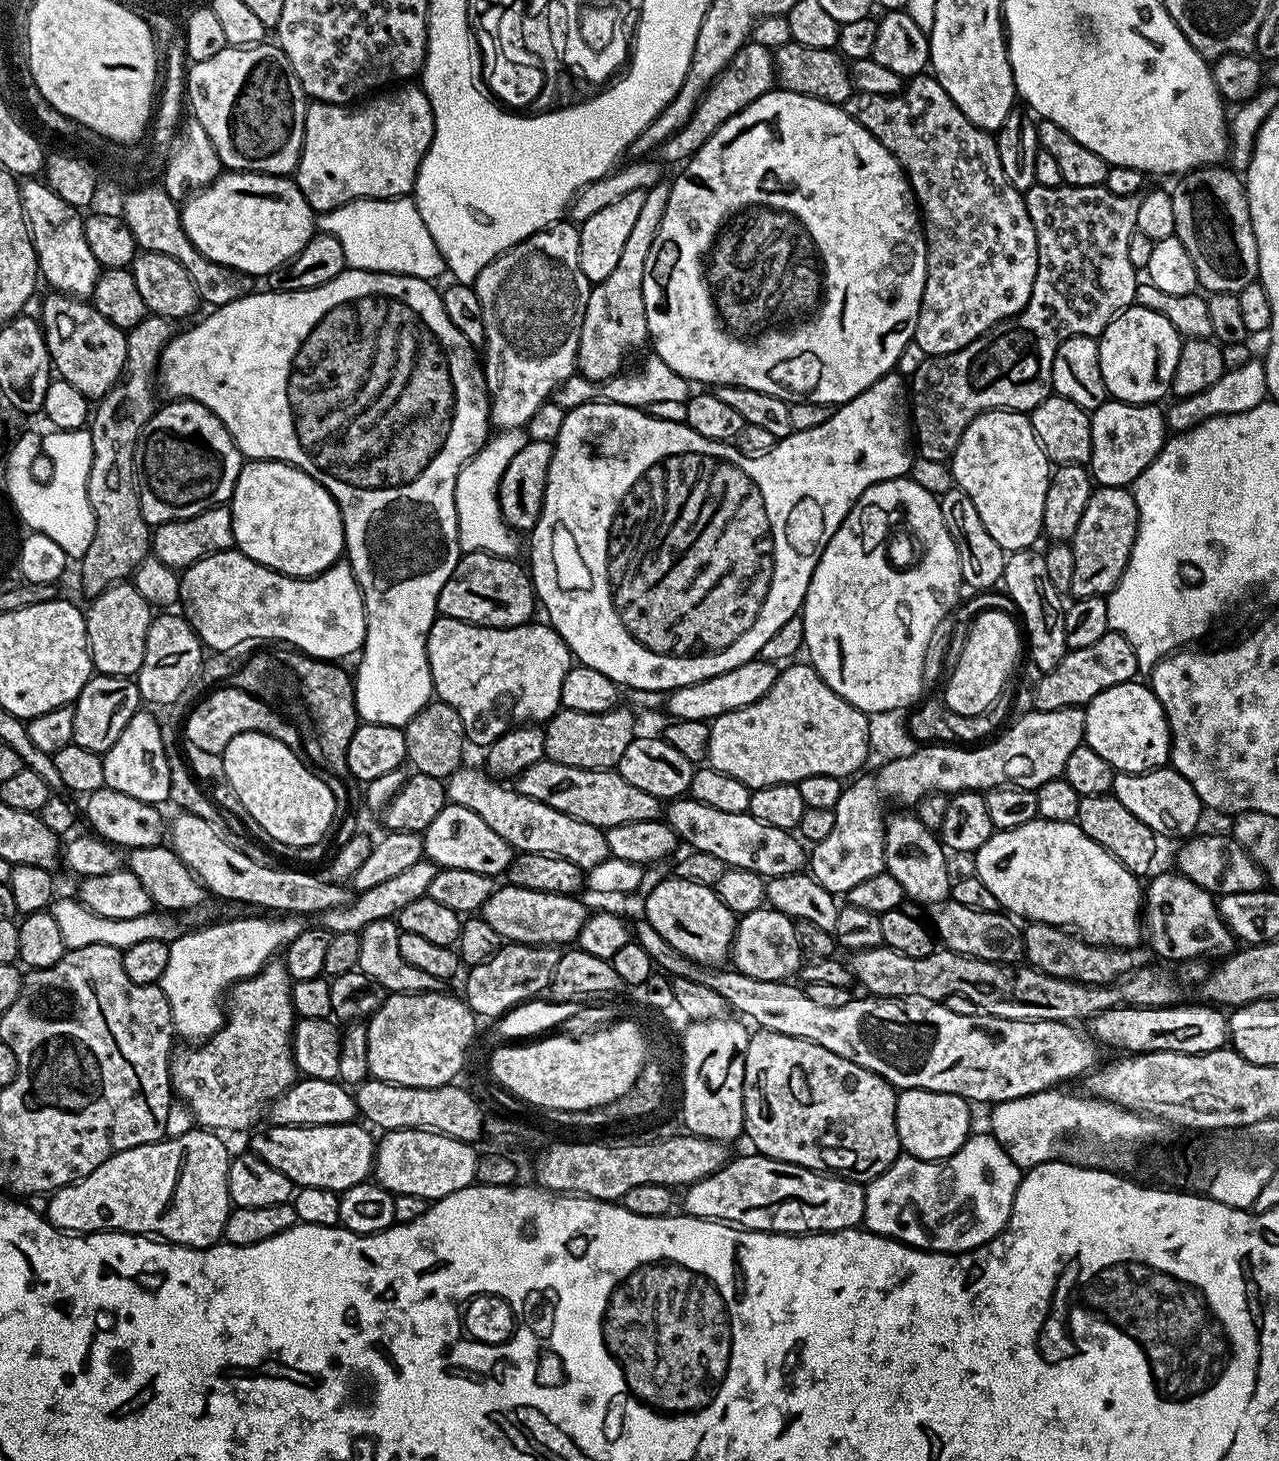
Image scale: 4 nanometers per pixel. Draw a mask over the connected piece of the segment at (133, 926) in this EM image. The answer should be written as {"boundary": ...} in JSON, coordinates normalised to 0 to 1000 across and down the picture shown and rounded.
{"boundary":[[[45,615],[40,619],[39,624],[42,631],[45,631],[45,634],[48,636],[50,648],[53,650],[71,646],[82,646],[96,650],[105,648],[105,645],[117,645],[118,643],[134,645],[140,642],[142,639],[142,634],[137,630],[138,628],[134,624],[120,623],[111,626],[111,628],[87,630],[73,626],[66,619],[63,618],[62,615],[46,616]]]}

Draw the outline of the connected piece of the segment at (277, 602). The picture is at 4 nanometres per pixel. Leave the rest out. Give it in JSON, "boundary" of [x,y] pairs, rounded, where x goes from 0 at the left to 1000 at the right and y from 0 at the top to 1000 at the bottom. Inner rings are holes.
{"boundary":[[[187,376],[167,378],[143,389],[142,419],[156,436],[156,440],[165,446],[167,444],[169,446],[178,446],[193,438],[220,438],[222,441],[229,441],[238,449],[263,453],[267,451],[265,449],[284,444],[286,429],[285,414],[281,412],[266,416],[267,421],[278,422],[276,424],[259,424],[253,422],[253,416],[261,415],[277,405],[274,391],[266,388],[260,387],[250,392],[248,397],[232,396],[205,387]],[[247,402],[250,405],[250,411],[247,409]]]}

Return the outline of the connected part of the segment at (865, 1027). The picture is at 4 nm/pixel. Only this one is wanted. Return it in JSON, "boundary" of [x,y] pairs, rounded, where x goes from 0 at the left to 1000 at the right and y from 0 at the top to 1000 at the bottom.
{"boundary":[[[503,628],[496,632],[496,643],[508,653],[512,662],[517,666],[525,669],[536,669],[539,672],[546,672],[546,675],[555,675],[558,680],[565,680],[567,688],[572,690],[579,696],[586,695],[591,700],[592,704],[599,706],[608,706],[621,710],[627,710],[636,713],[640,716],[646,716],[649,721],[655,721],[683,735],[694,739],[698,745],[720,745],[725,747],[739,747],[752,751],[753,753],[772,757],[778,757],[792,753],[802,752],[805,749],[812,749],[832,743],[834,739],[847,738],[858,730],[857,719],[858,715],[853,708],[844,706],[844,703],[831,698],[787,698],[780,695],[767,694],[746,694],[734,684],[721,683],[720,682],[683,682],[676,681],[676,684],[668,683],[661,686],[661,689],[642,689],[634,684],[633,680],[625,673],[615,671],[597,671],[586,669],[575,664],[568,664],[563,661],[547,660],[536,653],[530,653],[511,634]]]}

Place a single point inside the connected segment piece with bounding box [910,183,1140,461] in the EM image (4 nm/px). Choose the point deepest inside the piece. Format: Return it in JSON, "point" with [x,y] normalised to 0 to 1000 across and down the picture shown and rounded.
{"point":[848,187]}

